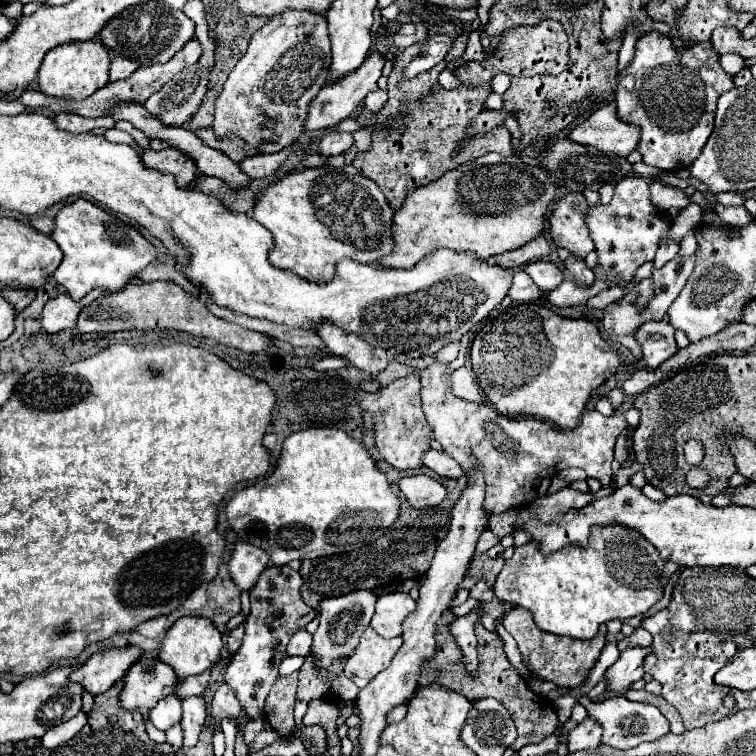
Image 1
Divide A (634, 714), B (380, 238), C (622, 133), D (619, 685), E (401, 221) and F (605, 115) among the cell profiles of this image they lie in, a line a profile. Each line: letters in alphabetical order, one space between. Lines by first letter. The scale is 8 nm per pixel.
A
B
C F
D
E

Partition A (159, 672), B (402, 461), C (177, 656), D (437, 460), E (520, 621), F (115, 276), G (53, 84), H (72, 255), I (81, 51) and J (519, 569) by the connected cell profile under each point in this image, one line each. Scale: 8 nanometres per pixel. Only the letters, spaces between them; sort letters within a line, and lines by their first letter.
A
B
C
D
E
F H
G I
J

